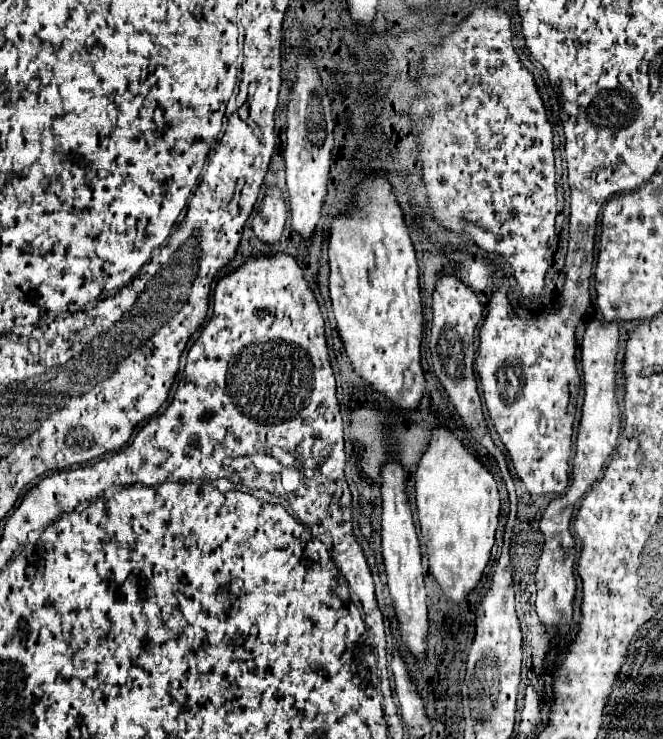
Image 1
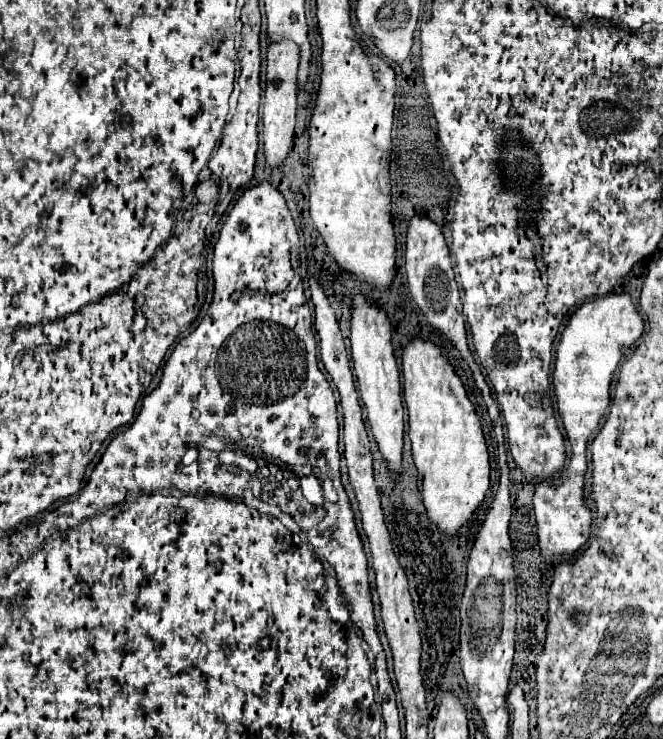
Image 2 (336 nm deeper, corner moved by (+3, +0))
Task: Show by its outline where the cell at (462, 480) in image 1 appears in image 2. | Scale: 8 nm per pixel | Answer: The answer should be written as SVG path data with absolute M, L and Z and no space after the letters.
M422 339L410 341L402 355L402 375L404 401L408 407L408 435L422 501L430 523L444 535L454 537L486 501L490 489L488 449L480 419L466 397L462 381L436 345Z

